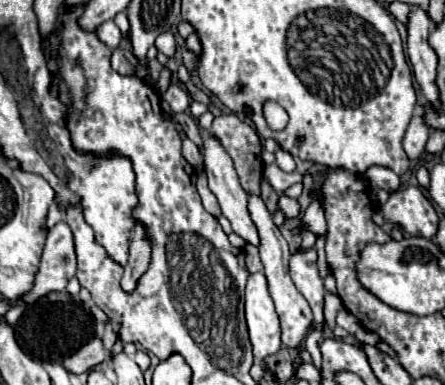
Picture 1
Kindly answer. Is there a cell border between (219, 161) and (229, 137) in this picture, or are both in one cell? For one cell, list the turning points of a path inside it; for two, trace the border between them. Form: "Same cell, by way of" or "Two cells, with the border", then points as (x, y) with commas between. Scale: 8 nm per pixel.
Two cells, with the border (206, 135), (215, 137), (220, 142), (221, 148), (224, 148), (224, 151), (232, 158), (240, 183), (245, 192), (249, 194)

